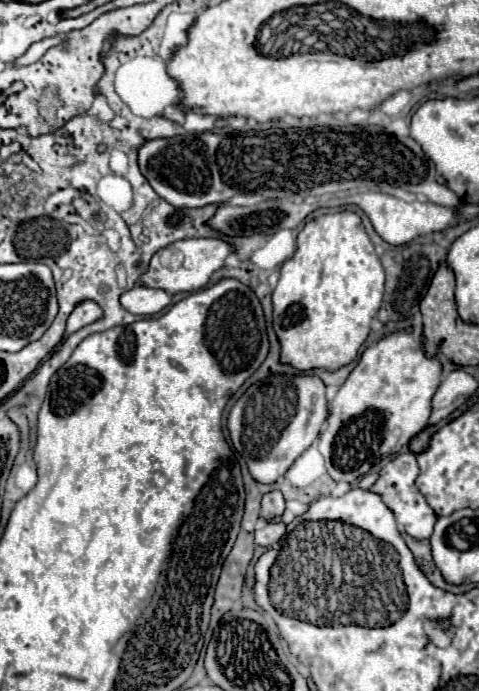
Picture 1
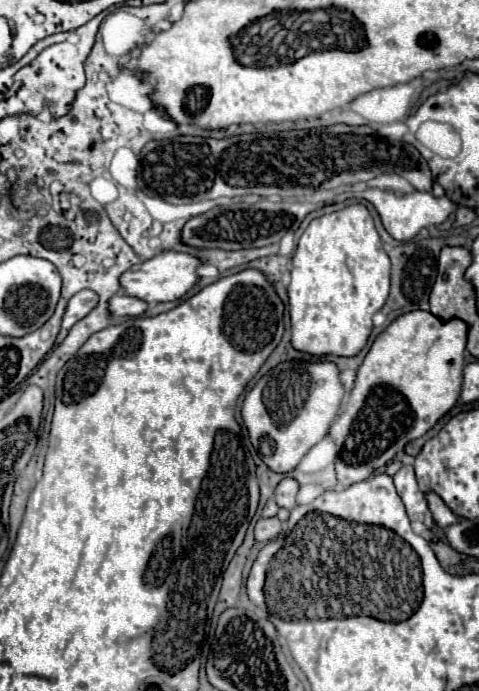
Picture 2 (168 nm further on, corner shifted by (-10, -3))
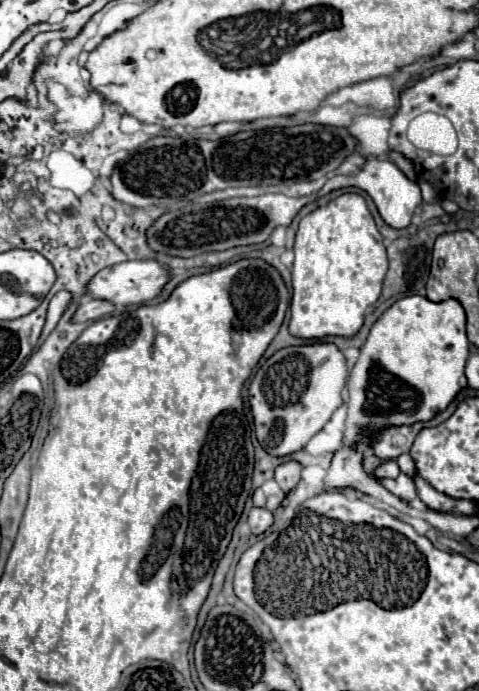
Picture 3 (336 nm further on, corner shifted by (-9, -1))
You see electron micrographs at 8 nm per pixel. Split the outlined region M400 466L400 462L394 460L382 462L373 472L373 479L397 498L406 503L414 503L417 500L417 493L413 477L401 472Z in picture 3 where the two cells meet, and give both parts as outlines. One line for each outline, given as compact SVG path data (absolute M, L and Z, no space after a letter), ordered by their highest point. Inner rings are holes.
M388 460L382 462L380 466L376 468L372 476L375 477L397 477L400 474L400 462L394 460Z
M400 472L397 477L375 477L373 479L378 485L383 486L397 496L397 498L406 501L406 503L414 503L417 500L416 485L414 485L413 477Z

